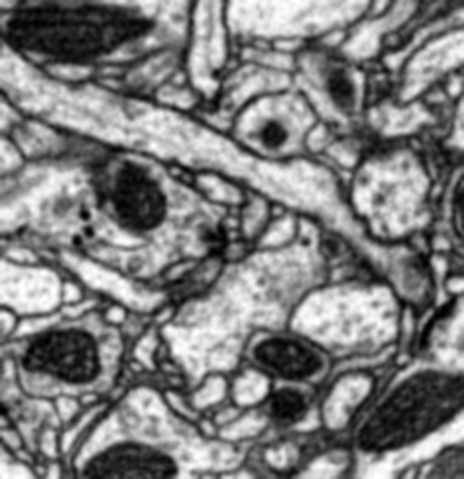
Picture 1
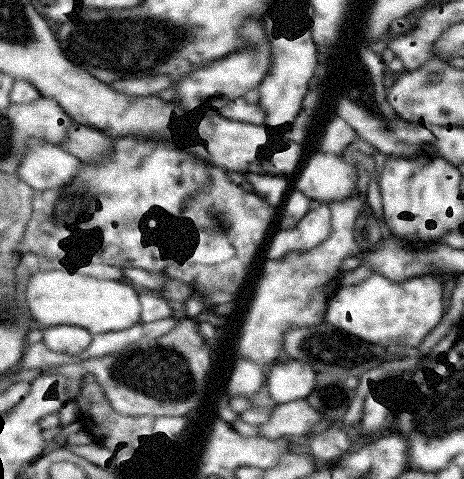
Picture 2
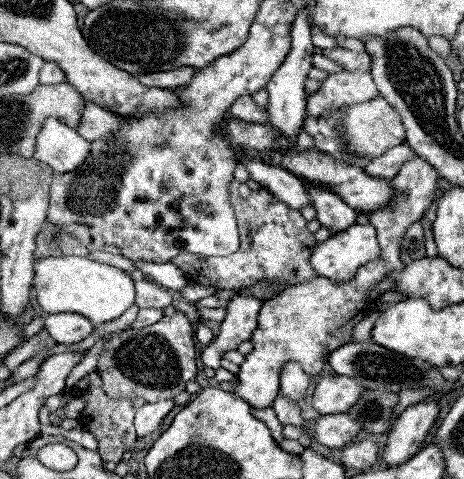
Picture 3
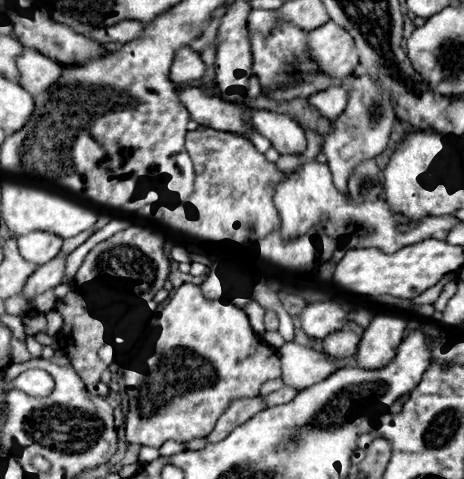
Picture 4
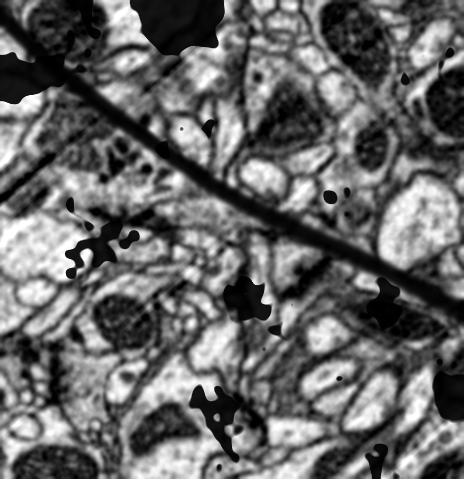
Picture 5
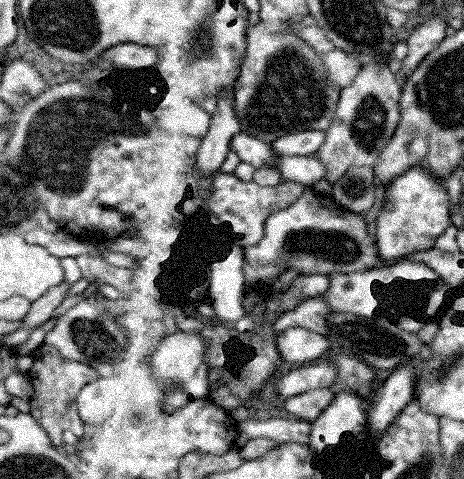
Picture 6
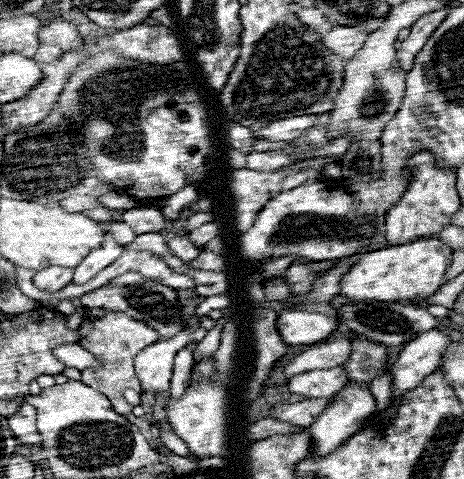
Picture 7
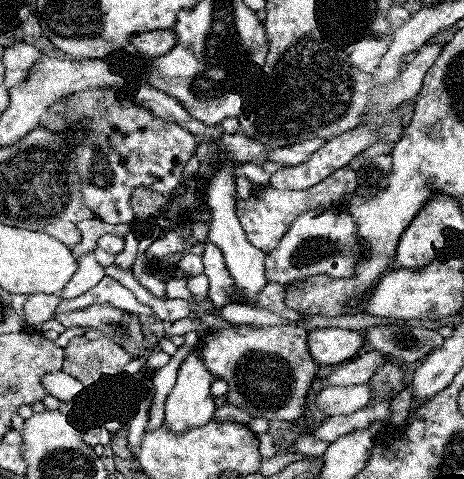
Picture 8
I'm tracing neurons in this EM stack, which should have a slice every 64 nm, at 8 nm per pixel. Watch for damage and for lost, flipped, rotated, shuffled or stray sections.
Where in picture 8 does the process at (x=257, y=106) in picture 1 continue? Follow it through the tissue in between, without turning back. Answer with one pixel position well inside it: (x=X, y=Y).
(x=369, y=51)

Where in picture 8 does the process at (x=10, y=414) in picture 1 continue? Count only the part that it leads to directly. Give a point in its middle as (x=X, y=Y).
(x=95, y=360)

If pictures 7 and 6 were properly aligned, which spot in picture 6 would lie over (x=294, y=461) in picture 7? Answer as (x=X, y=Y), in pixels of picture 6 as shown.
(x=289, y=477)

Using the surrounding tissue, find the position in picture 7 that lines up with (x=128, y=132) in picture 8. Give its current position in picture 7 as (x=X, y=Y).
(x=159, y=105)

